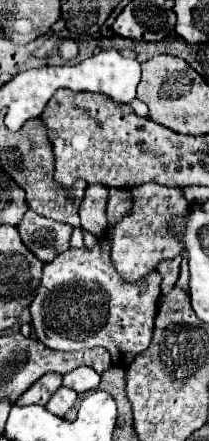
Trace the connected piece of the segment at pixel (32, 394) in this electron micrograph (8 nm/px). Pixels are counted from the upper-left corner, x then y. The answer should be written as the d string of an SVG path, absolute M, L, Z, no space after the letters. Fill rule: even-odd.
M47 373L39 381L35 381L17 401L17 405L45 405L49 397L61 387L61 375Z

